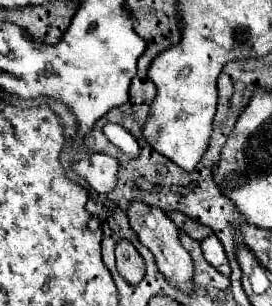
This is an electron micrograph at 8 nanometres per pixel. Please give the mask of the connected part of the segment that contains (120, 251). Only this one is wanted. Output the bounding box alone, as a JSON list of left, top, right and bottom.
[115,240,145,286]

